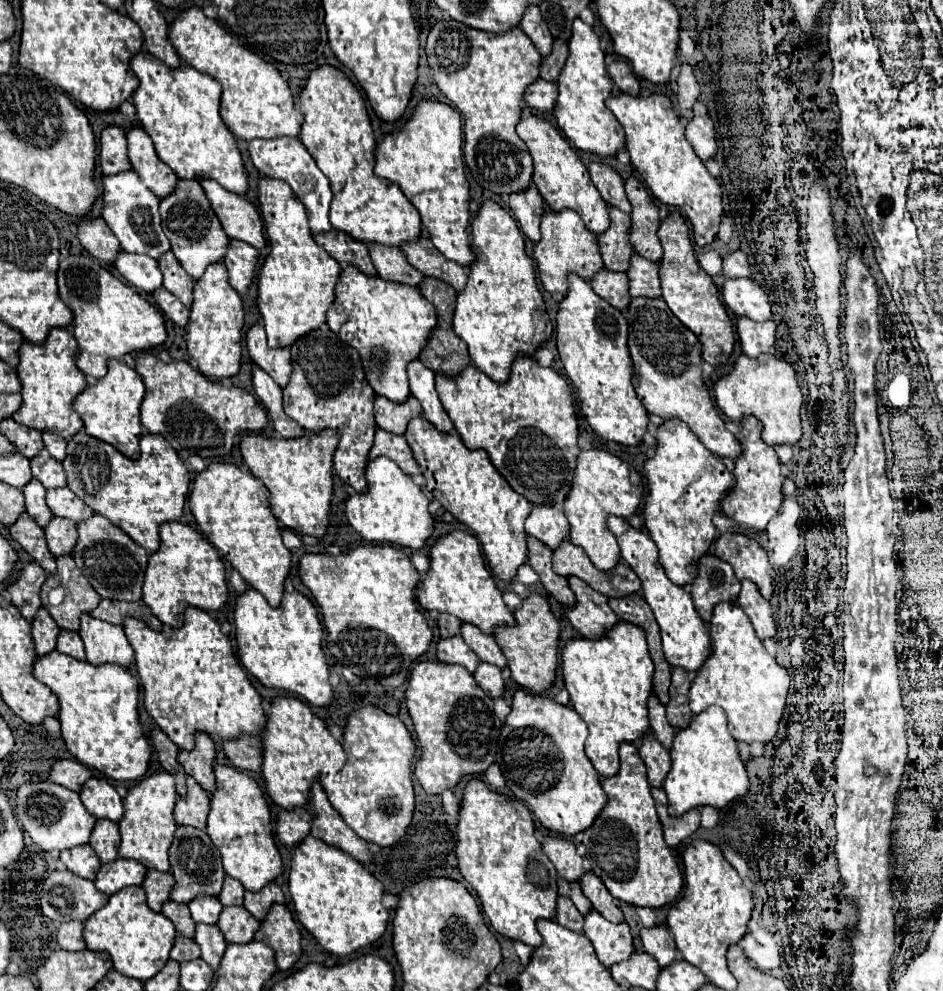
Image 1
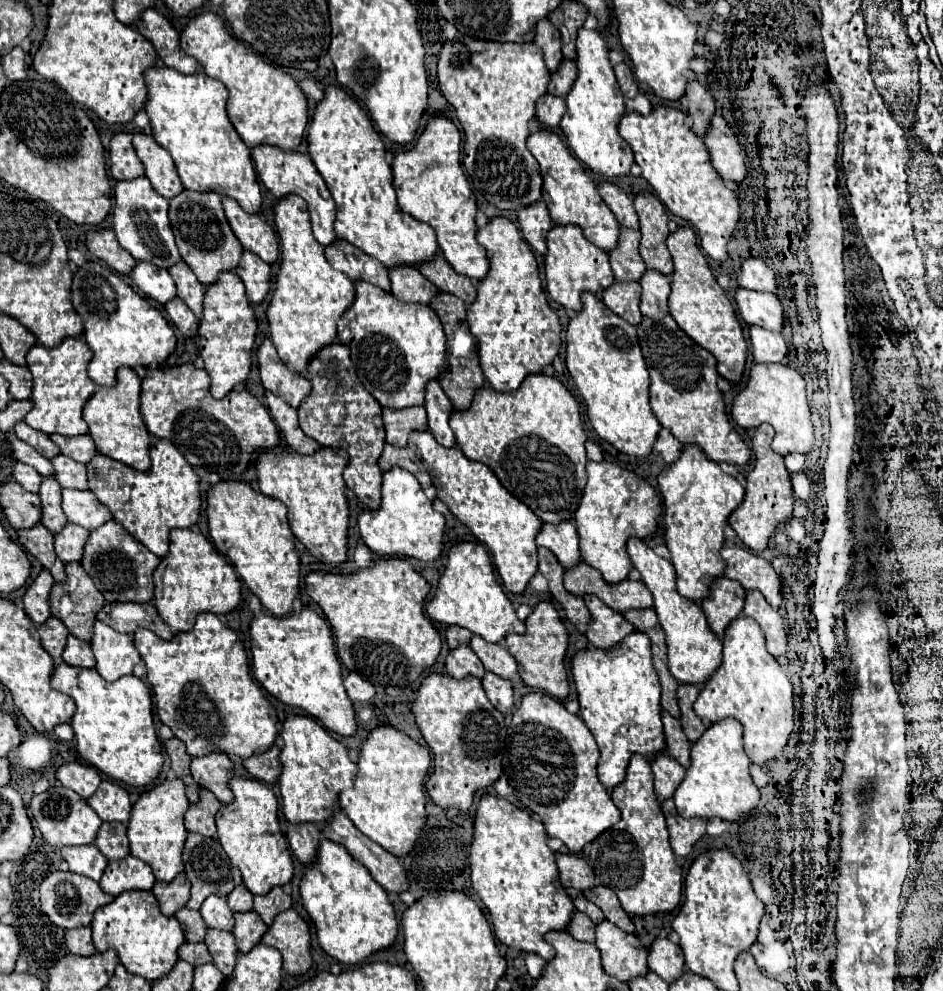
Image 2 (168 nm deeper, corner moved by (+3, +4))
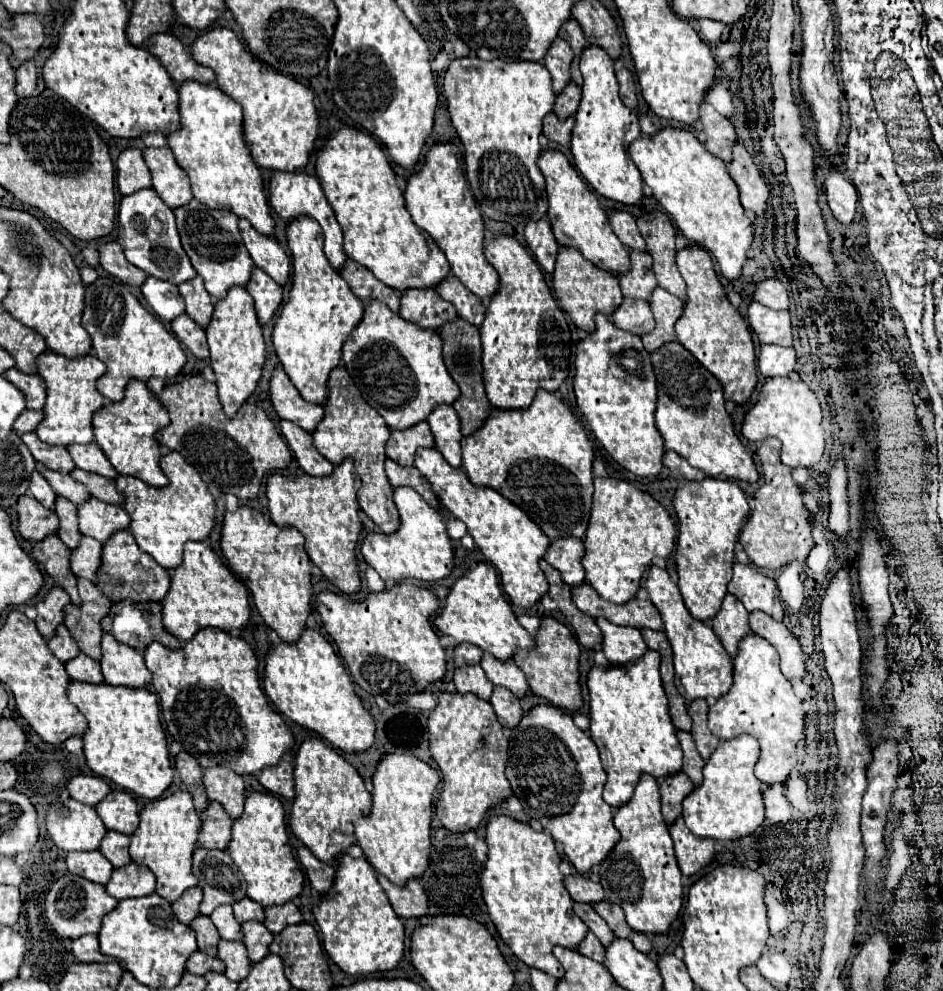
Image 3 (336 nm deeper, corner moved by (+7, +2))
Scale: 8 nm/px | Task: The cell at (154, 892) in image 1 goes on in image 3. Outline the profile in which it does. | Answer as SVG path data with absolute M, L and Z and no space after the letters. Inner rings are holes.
M200 887L188 889L182 897L178 897L178 901L172 903L172 911L176 913L178 921L182 921L182 923L188 925L188 921L192 921L198 915L198 903L200 901L202 901Z

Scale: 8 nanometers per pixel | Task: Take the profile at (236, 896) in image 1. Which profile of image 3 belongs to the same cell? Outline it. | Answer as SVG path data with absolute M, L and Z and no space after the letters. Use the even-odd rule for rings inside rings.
M244 897L244 899L238 901L238 903L234 903L232 909L234 909L234 917L236 917L240 923L250 921L250 919L264 921L264 907L258 905L256 901L250 901L248 897Z

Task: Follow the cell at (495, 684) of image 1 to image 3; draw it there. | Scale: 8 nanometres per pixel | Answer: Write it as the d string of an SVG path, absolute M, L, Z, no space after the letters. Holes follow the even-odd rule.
M494 687L490 703L492 703L502 727L512 729L518 725L518 721L522 717L522 707L520 707L518 697L514 699L514 693L510 693L508 689L502 689L502 687Z

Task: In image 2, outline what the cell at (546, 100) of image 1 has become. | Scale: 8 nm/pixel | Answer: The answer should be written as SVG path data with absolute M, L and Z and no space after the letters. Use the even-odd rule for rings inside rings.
M544 95L538 101L538 111L536 117L540 123L544 123L546 127L558 127L560 119L566 113L566 101L562 97L552 97L552 95Z

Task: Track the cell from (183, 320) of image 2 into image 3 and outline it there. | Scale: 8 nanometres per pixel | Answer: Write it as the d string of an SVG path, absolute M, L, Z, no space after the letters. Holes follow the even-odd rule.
M182 313L182 317L176 317L172 321L172 331L176 333L176 337L200 359L208 357L208 345L206 345L206 333L204 329L192 321L186 313Z

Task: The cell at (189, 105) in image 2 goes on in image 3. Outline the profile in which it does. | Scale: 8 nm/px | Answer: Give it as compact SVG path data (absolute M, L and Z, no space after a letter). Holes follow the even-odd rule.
M184 81L178 87L178 113L180 129L166 135L176 163L188 173L192 195L210 209L226 209L244 217L264 235L272 235L274 221L270 217L268 199L258 165L252 161L250 151L242 139L242 109L214 83L202 85Z

